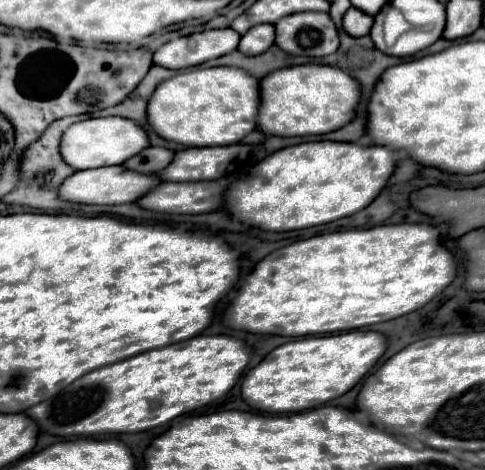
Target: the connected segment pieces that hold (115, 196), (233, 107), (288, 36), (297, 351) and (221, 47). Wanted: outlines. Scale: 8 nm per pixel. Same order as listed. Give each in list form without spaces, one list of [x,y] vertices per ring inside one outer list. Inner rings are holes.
[[[104,166],[74,172],[74,176],[70,176],[70,180],[62,184],[60,196],[78,204],[126,204],[136,202],[142,192],[150,192],[150,188],[156,188],[158,184],[162,184],[160,176],[138,176],[136,172],[126,172],[126,168],[122,166]]]
[[[216,66],[216,68],[196,68],[178,72],[174,78],[162,82],[148,102],[148,122],[166,140],[184,146],[228,146],[238,144],[248,132],[256,128],[258,118],[258,78],[242,68]]]
[[[296,12],[276,24],[276,44],[298,56],[328,56],[338,50],[338,30],[326,12]]]
[[[374,330],[306,336],[272,350],[242,382],[244,400],[262,412],[302,412],[318,408],[352,390],[384,356],[388,338]]]
[[[232,28],[222,30],[204,30],[190,36],[182,36],[166,42],[154,52],[154,64],[164,68],[190,68],[206,60],[224,56],[238,48],[240,34]]]

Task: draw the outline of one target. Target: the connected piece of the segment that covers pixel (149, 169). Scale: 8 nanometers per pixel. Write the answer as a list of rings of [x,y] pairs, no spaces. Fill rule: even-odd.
[[[148,146],[138,156],[126,160],[124,166],[130,170],[136,170],[136,172],[142,172],[142,174],[152,174],[152,172],[164,170],[170,164],[170,160],[174,160],[174,154],[176,152],[170,148]]]

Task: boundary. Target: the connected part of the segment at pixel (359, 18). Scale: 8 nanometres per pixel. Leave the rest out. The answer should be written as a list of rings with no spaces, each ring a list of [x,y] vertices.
[[[348,8],[348,12],[344,14],[344,30],[350,36],[364,36],[368,34],[372,28],[372,16],[364,14],[358,8]]]

